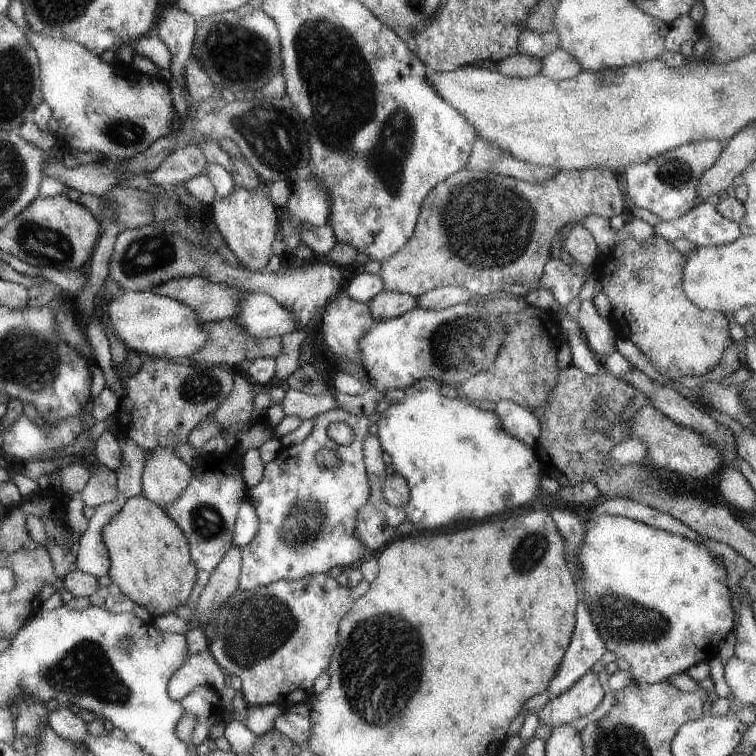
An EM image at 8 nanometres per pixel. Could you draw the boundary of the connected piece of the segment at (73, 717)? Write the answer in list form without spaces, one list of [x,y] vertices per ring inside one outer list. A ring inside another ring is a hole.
[[[65,703],[47,713],[45,724],[49,725],[49,728],[57,736],[61,736],[63,740],[69,740],[73,744],[83,744],[83,738],[87,736],[85,723],[83,723],[79,714],[73,714]]]

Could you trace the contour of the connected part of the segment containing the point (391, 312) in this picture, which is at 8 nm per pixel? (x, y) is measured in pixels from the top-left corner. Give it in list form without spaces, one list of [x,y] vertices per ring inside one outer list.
[[[381,290],[367,303],[371,320],[374,323],[380,320],[389,320],[415,308],[414,296],[407,293],[389,292],[389,290]]]

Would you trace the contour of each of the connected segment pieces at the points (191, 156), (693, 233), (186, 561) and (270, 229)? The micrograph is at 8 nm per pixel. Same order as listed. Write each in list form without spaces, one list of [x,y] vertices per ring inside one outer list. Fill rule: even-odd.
[[[183,146],[170,152],[146,179],[150,185],[175,187],[202,173],[205,161],[198,146]]]
[[[712,201],[693,205],[681,218],[657,222],[653,230],[666,241],[686,238],[699,246],[727,244],[741,235],[738,222],[719,216]]]
[[[141,493],[127,498],[117,514],[101,528],[101,541],[110,560],[111,582],[152,617],[171,614],[178,606],[193,600],[197,568],[191,562],[188,542],[164,509],[151,504]]]
[[[260,184],[253,190],[234,186],[231,194],[223,200],[213,199],[207,212],[226,246],[233,253],[234,263],[250,271],[261,272],[265,270],[269,258],[273,255],[271,246],[276,242],[275,232],[278,223],[276,210],[267,198],[265,185]]]

